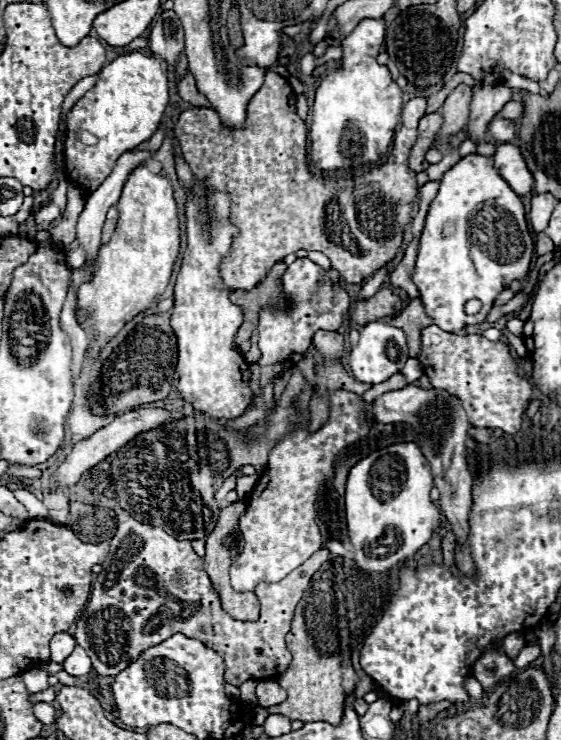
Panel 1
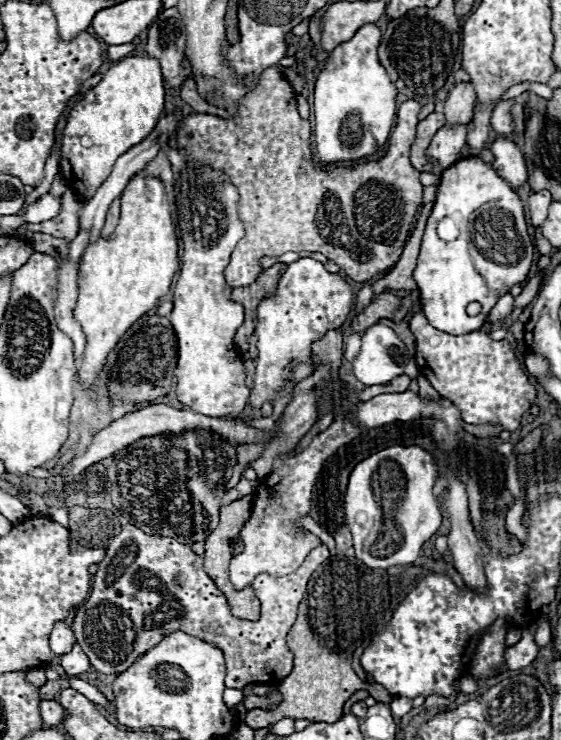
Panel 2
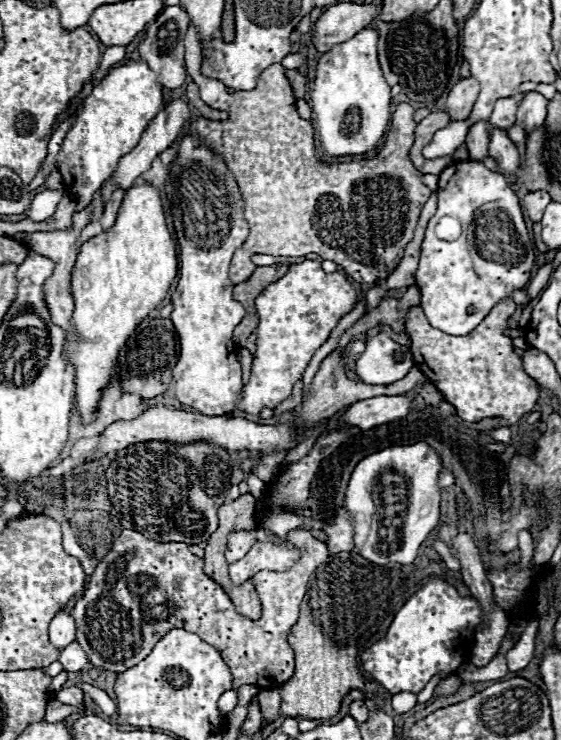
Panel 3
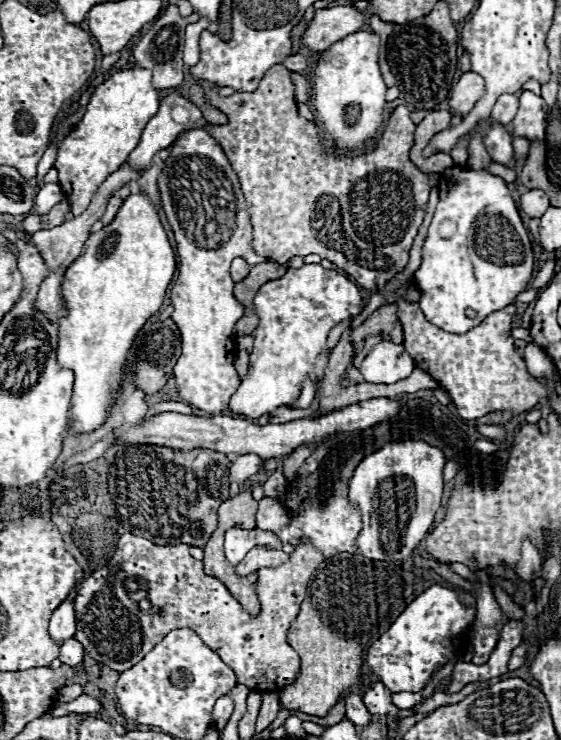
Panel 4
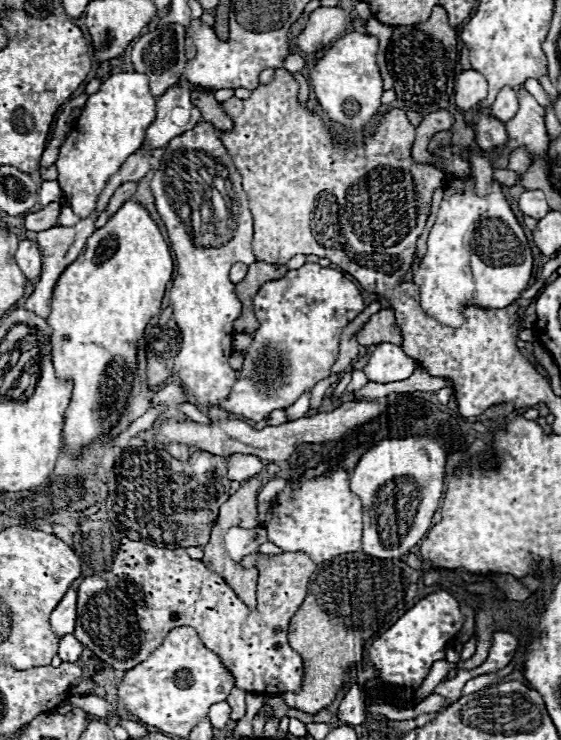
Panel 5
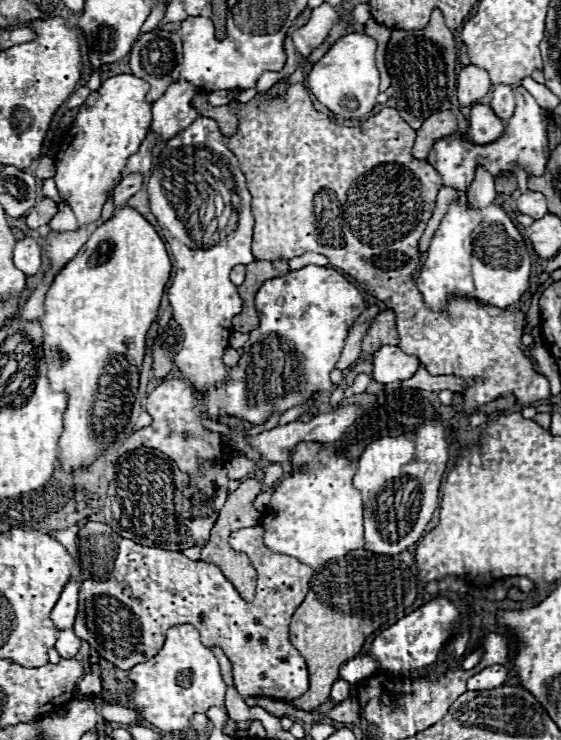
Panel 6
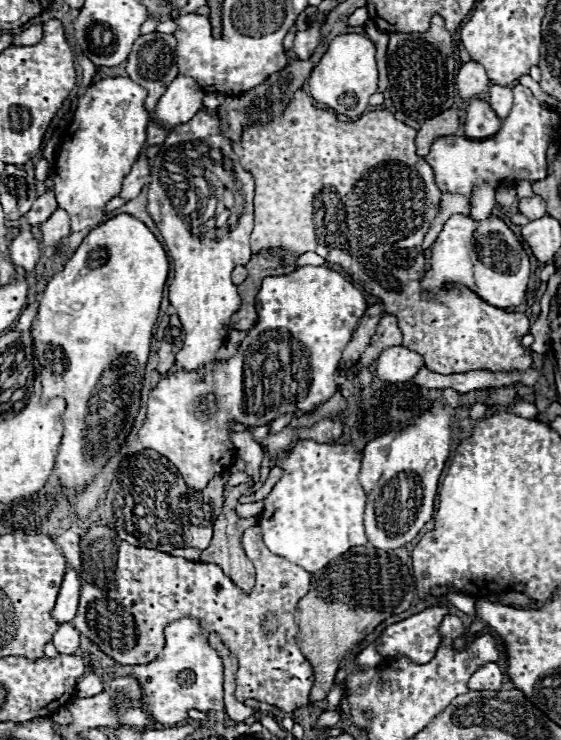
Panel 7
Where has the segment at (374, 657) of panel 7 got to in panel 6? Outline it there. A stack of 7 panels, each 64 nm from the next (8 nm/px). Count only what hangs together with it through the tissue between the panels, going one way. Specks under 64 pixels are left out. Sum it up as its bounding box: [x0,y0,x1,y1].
[340,656,378,686]

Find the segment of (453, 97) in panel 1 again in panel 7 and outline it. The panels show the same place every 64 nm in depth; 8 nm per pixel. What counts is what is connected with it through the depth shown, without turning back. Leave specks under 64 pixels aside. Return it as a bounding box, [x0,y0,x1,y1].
[456,62,490,100]

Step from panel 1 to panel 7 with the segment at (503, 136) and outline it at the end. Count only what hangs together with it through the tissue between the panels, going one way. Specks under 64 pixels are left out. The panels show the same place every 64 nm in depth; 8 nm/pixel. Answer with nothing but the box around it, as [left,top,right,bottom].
[490,84,514,118]

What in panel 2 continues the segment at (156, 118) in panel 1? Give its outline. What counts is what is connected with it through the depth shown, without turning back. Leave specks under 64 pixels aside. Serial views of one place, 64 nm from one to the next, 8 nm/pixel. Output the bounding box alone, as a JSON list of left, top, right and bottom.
[60,56,166,200]

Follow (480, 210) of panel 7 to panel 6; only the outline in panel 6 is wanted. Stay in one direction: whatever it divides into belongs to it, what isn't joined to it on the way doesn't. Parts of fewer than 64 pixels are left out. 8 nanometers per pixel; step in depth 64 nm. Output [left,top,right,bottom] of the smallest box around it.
[466,168,496,208]

